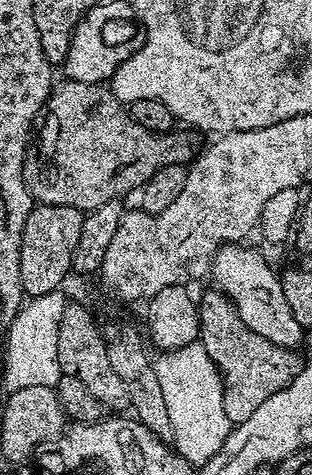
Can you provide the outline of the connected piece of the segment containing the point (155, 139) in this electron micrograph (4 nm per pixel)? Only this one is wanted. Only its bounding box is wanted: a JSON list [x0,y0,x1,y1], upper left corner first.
[36,80,196,211]

